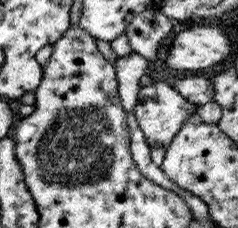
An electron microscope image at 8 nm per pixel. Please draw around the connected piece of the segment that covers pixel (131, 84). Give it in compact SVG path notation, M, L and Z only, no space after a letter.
M134 51L122 58L118 58L118 79L120 82L121 101L126 112L133 112L139 102L141 78L147 73L150 62L147 58L136 54Z

